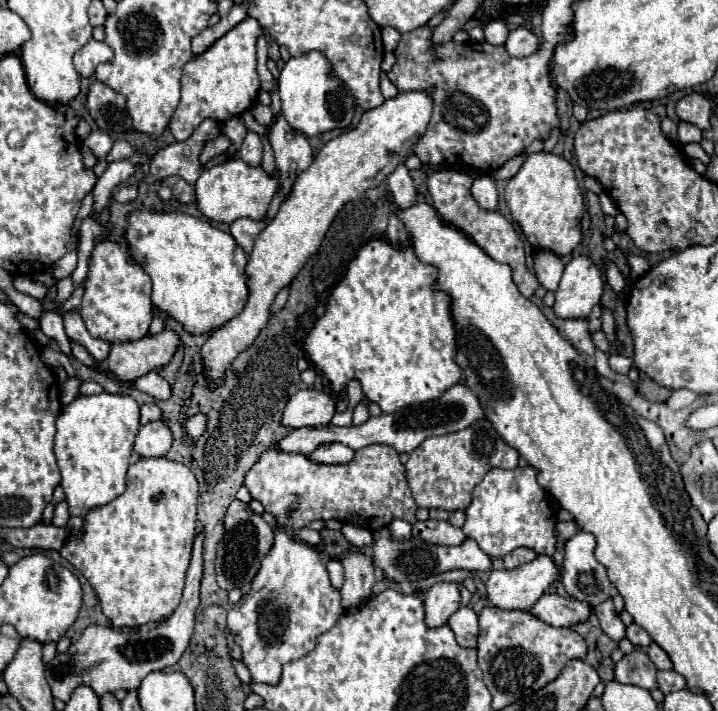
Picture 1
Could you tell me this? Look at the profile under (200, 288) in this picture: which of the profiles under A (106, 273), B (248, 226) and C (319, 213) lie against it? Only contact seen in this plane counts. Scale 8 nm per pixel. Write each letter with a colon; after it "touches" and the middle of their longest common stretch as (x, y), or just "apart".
A: touches (145, 272)
B: touches (238, 244)
C: touches (246, 298)

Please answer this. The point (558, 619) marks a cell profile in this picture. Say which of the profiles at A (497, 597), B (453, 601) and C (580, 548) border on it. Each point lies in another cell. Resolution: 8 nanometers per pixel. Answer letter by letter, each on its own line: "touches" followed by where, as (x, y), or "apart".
A: touches (537, 601)
B: apart
C: touches (581, 601)

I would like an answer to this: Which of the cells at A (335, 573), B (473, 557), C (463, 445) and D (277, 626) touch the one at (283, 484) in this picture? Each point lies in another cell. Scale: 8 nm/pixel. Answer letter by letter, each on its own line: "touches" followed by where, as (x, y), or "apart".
A: apart
B: touches (380, 527)
C: touches (409, 487)
D: touches (287, 526)

